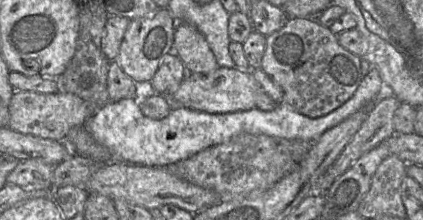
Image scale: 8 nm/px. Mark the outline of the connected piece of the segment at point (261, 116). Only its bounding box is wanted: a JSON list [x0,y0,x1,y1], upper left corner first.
[84,67,385,166]

